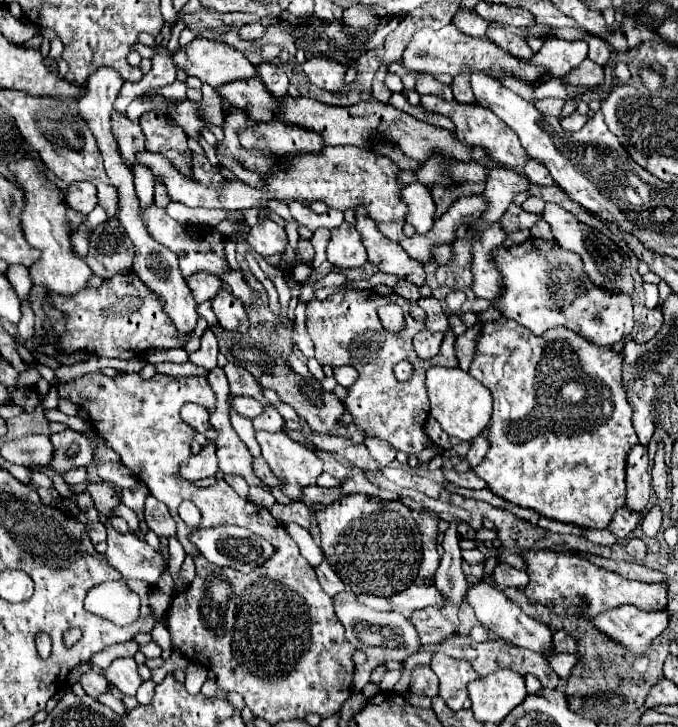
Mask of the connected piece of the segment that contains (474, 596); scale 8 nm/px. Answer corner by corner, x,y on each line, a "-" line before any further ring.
498,564
491,574
491,582
485,582
485,580
479,580
477,584
473,584
463,602
467,602
473,610
475,610
475,616
479,618
481,624
485,624
485,628
489,628
491,632
495,632
499,638
515,646
521,646
524,649
532,650
541,656
545,656
551,664
551,668
557,672
557,675
562,680
568,680
571,675
571,670
578,664
578,655
575,654
555,654
552,652
553,643
552,635
553,631
549,626
545,626
543,622
539,620
533,620
529,618
515,602
511,602
507,596
505,596
505,590
507,588
523,588
527,586
529,582
529,576
523,572
523,570
517,570
509,564

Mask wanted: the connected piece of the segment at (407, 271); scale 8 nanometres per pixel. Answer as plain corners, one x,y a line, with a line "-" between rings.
365,206
355,208
355,228
359,230
359,234
363,238
363,246
367,248
369,262
373,266
377,266
379,272
407,276
409,282
423,286
423,282
425,282
423,266
419,262
415,262
413,258
409,258
407,252
397,242
391,242
389,238
385,238
379,232
377,222
373,218
369,218

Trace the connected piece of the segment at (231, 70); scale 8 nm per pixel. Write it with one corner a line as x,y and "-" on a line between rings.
195,38
189,46
181,48
175,56
173,56
175,66
183,68
189,76
197,76
201,82
211,84
213,88
219,88
227,82
235,82
235,80
247,80
247,78
255,78
257,68
233,46
217,42
217,40
209,40
209,38

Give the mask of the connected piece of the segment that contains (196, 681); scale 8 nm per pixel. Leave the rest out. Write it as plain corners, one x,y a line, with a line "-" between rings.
191,662
189,668
185,670
187,674
187,680
185,680
185,688
189,694
199,694
201,692
201,686
203,682
207,680
207,668
205,666
199,666
199,662

